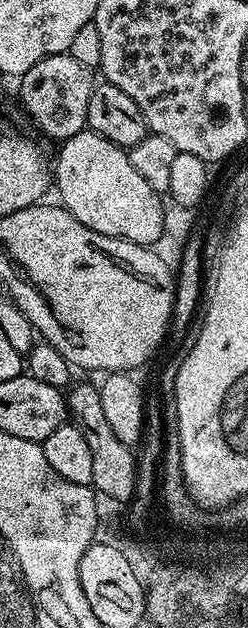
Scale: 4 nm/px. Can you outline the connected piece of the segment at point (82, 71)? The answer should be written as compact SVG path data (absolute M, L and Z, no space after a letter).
M68 52L39 60L28 72L20 75L21 106L29 118L49 138L64 140L87 126L87 104L91 104L94 75Z

